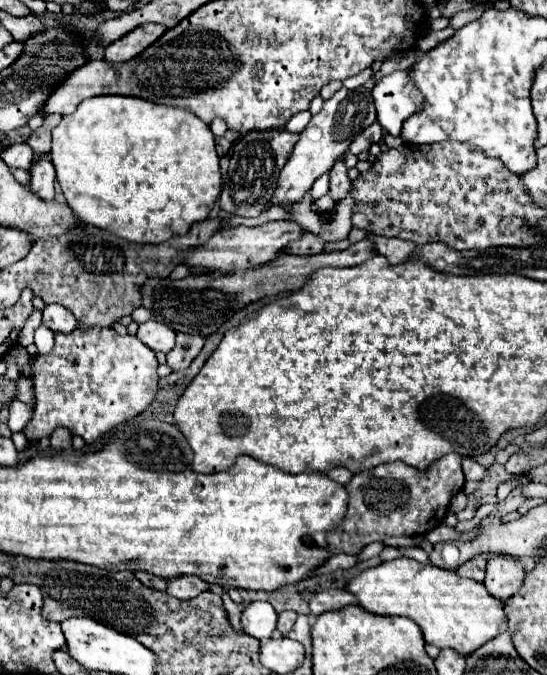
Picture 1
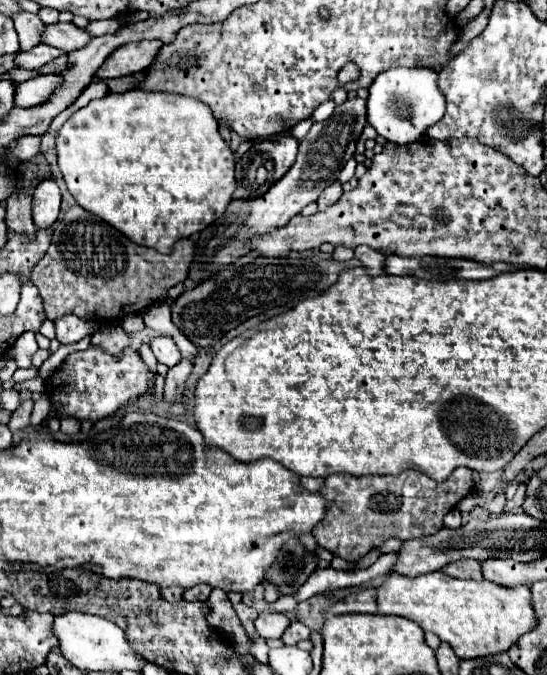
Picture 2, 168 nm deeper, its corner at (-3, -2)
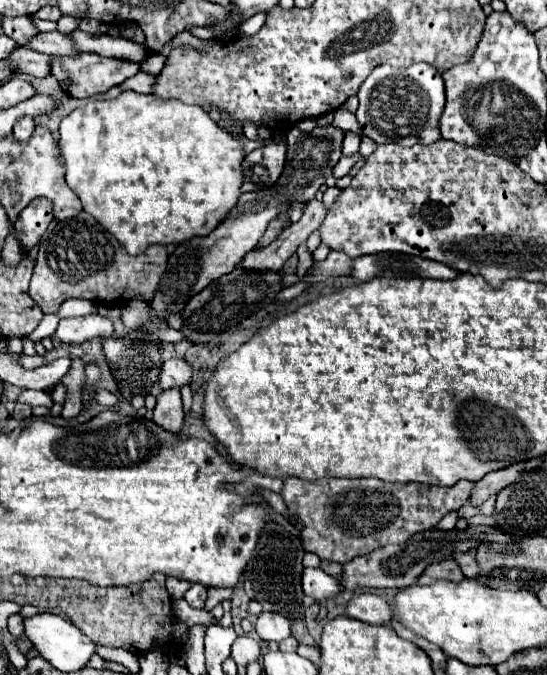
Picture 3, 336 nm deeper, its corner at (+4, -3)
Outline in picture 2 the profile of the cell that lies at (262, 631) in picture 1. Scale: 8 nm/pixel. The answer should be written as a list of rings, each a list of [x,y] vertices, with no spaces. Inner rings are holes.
[[[261,612],[255,620],[255,628],[261,638],[281,638],[285,628],[289,626],[289,616],[281,612]]]

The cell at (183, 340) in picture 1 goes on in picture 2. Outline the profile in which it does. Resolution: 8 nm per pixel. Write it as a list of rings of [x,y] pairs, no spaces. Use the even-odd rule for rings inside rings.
[[[181,358],[179,364],[169,368],[167,380],[165,380],[165,400],[181,398],[183,386],[185,386],[187,376],[191,374],[191,368],[193,368],[193,360],[191,358]]]

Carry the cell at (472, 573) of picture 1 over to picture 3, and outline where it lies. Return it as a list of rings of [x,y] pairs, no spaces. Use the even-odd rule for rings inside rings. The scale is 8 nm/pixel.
[[[446,559],[440,563],[432,563],[420,577],[418,577],[418,585],[430,585],[430,581],[438,581],[438,579],[448,579],[448,581],[462,581],[464,575],[458,567],[458,563],[454,563],[454,559]]]

